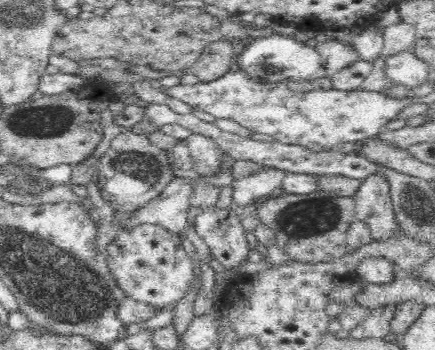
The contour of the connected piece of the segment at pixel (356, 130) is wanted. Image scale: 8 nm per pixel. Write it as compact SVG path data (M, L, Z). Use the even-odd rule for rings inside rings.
M235 66L219 79L195 85L181 84L165 89L164 93L217 119L234 120L250 133L271 135L279 142L300 144L314 151L329 150L344 142L359 145L367 138L374 138L403 108L412 104L410 98L397 99L384 92L290 90L285 82L255 82Z

